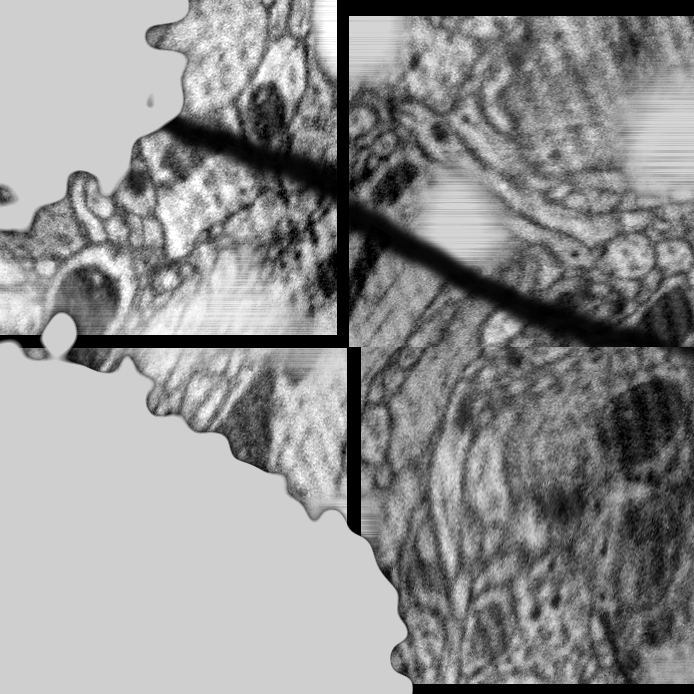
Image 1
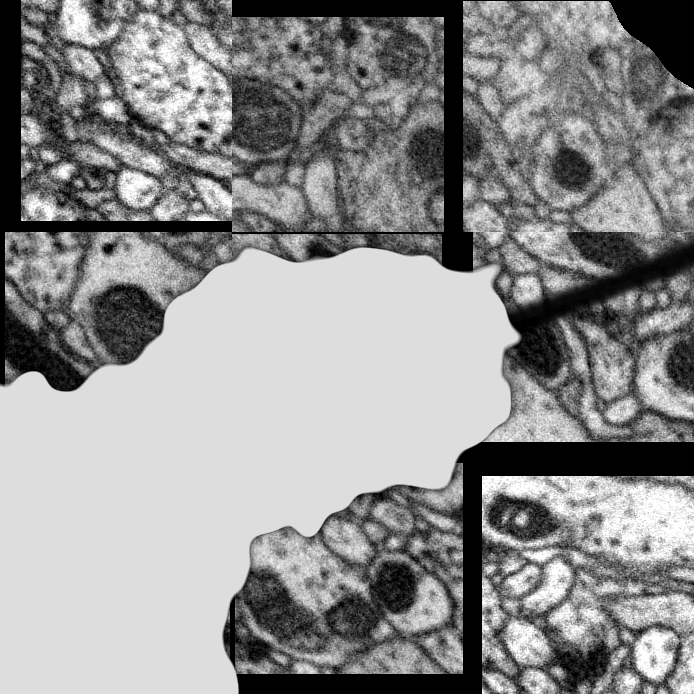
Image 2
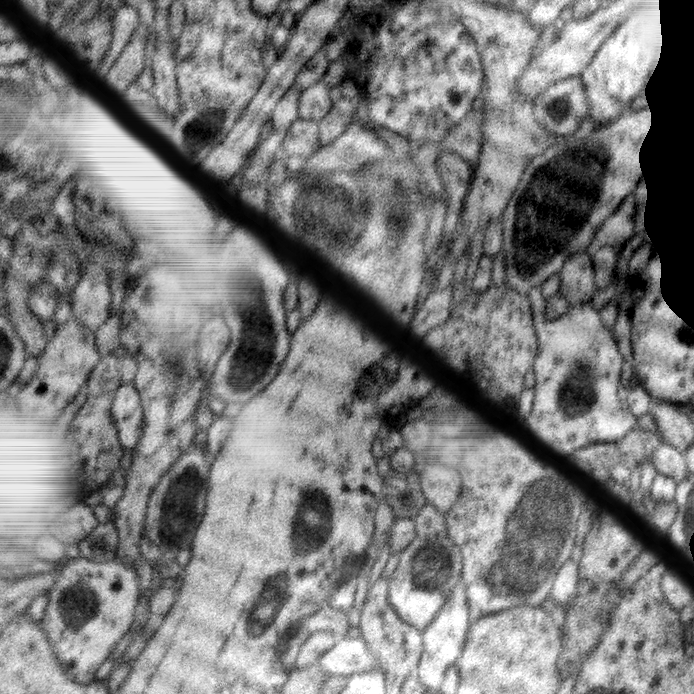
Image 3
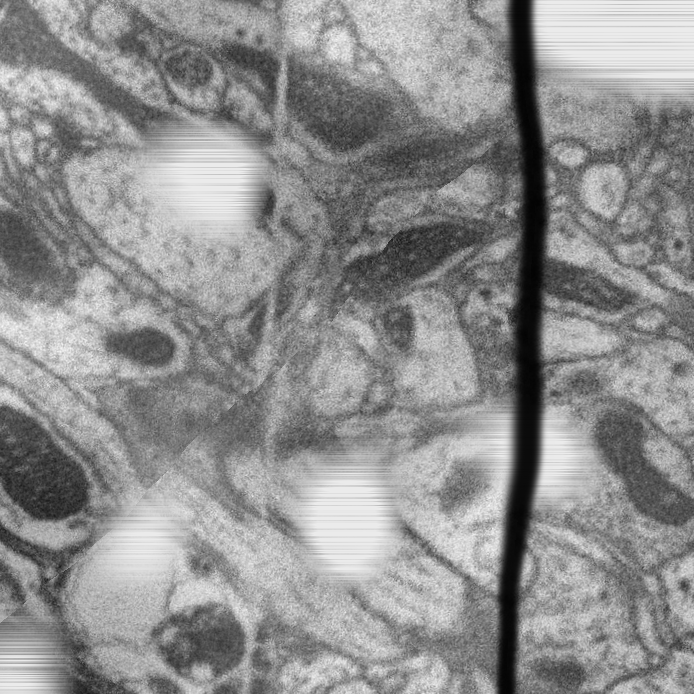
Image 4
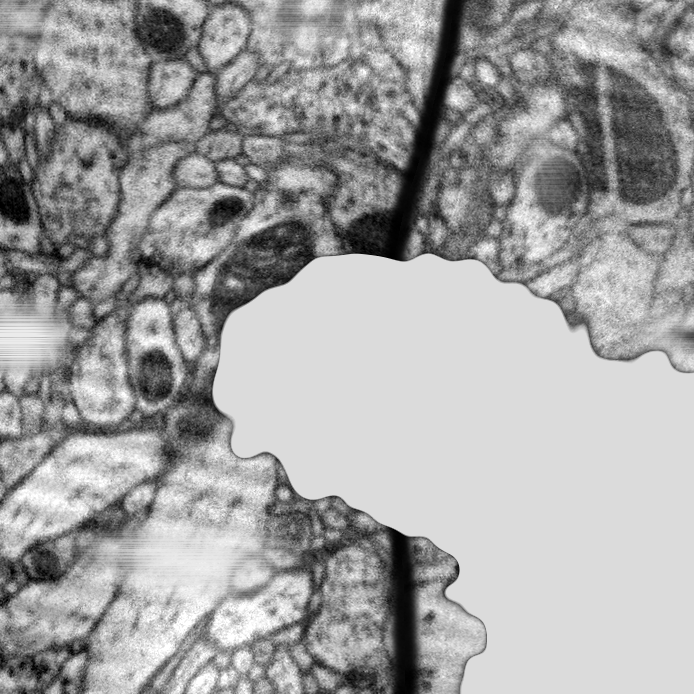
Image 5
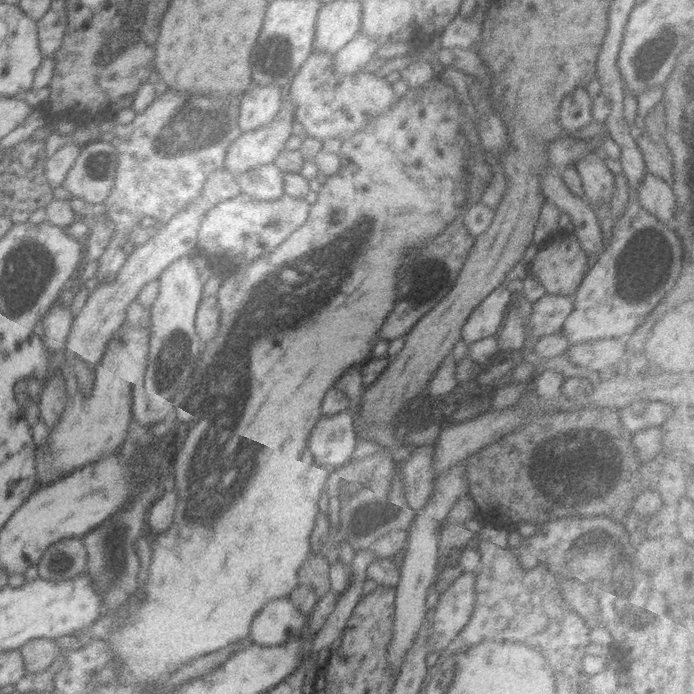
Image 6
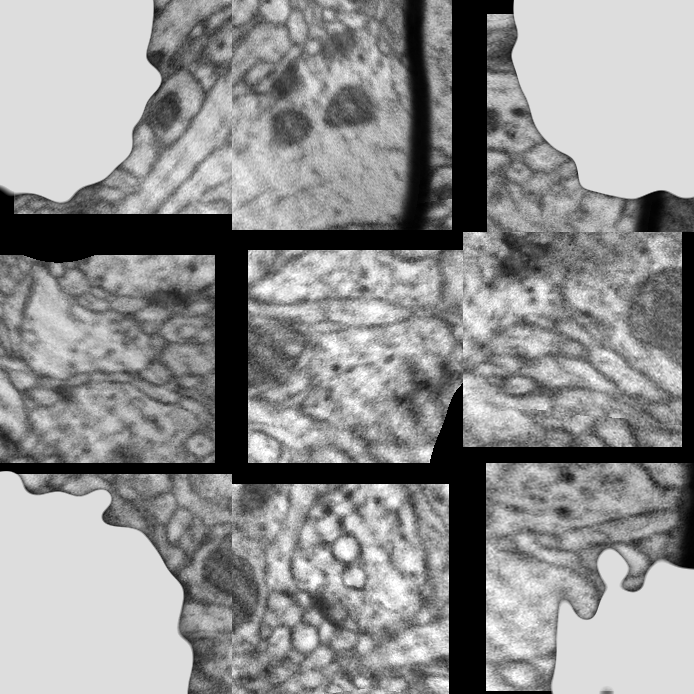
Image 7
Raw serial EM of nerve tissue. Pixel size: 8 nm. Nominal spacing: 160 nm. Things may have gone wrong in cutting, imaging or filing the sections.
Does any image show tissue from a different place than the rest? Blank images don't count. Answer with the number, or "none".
4

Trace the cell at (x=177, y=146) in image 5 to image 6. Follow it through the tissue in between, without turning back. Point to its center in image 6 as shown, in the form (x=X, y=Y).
(x=92, y=426)

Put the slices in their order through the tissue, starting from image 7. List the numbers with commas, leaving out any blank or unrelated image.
7, 3, 2, 1, 6, 5

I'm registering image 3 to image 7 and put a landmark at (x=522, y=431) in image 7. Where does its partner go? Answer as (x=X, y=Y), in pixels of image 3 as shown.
(x=256, y=262)

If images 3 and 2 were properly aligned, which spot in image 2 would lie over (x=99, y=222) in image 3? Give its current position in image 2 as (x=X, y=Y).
(x=380, y=163)

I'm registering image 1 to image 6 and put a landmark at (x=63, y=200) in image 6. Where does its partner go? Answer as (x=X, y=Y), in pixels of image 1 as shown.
(x=112, y=227)

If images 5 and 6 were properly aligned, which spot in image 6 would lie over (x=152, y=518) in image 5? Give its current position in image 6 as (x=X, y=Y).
(x=180, y=533)

